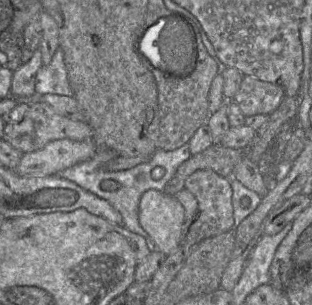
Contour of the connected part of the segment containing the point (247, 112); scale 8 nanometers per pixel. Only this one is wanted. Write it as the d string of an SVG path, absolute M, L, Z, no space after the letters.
M246 75L233 101L236 102L245 117L273 113L287 97L284 89L270 82Z

